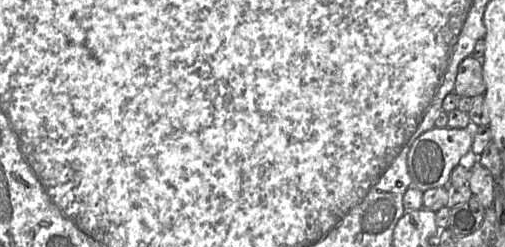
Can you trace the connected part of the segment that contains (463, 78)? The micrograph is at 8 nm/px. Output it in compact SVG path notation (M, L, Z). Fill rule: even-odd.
M472 55L466 57L458 68L454 92L458 96L475 98L485 92L483 60Z

